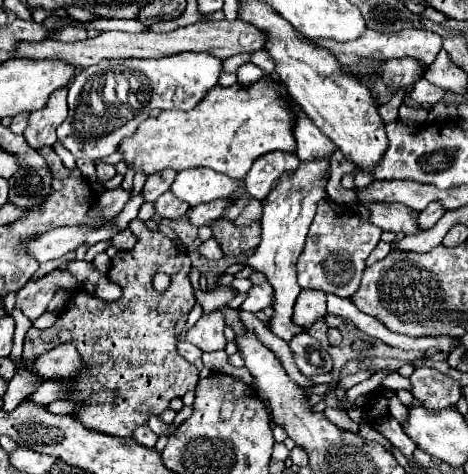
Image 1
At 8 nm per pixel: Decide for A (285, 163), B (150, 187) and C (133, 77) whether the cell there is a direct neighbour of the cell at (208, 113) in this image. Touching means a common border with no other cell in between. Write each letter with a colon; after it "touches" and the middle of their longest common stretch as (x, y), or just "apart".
A: touches (265, 154)
B: touches (163, 170)
C: touches (195, 106)

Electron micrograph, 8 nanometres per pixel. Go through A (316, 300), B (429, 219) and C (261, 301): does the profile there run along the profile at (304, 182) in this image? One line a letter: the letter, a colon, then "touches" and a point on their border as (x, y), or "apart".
A: touches (293, 312)
B: apart
C: touches (271, 294)

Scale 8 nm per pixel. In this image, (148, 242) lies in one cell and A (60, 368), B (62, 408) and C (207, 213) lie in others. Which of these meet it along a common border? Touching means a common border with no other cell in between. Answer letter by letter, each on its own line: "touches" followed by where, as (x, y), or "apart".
A: touches (57, 346)
B: touches (73, 402)
C: apart

